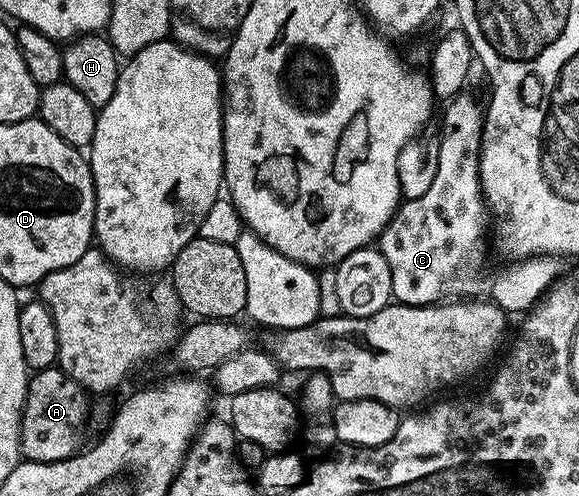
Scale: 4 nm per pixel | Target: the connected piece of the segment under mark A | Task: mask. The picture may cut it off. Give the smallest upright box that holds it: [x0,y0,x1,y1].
[21,365,89,463]

